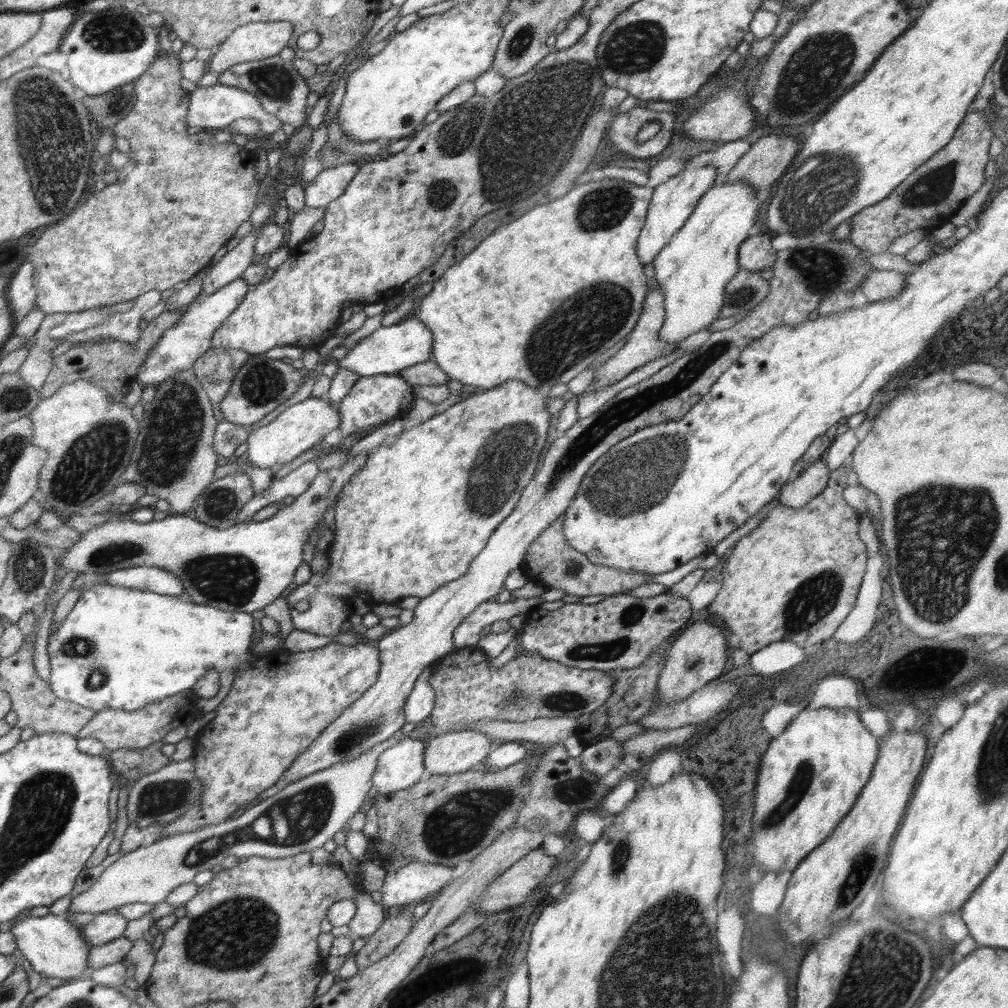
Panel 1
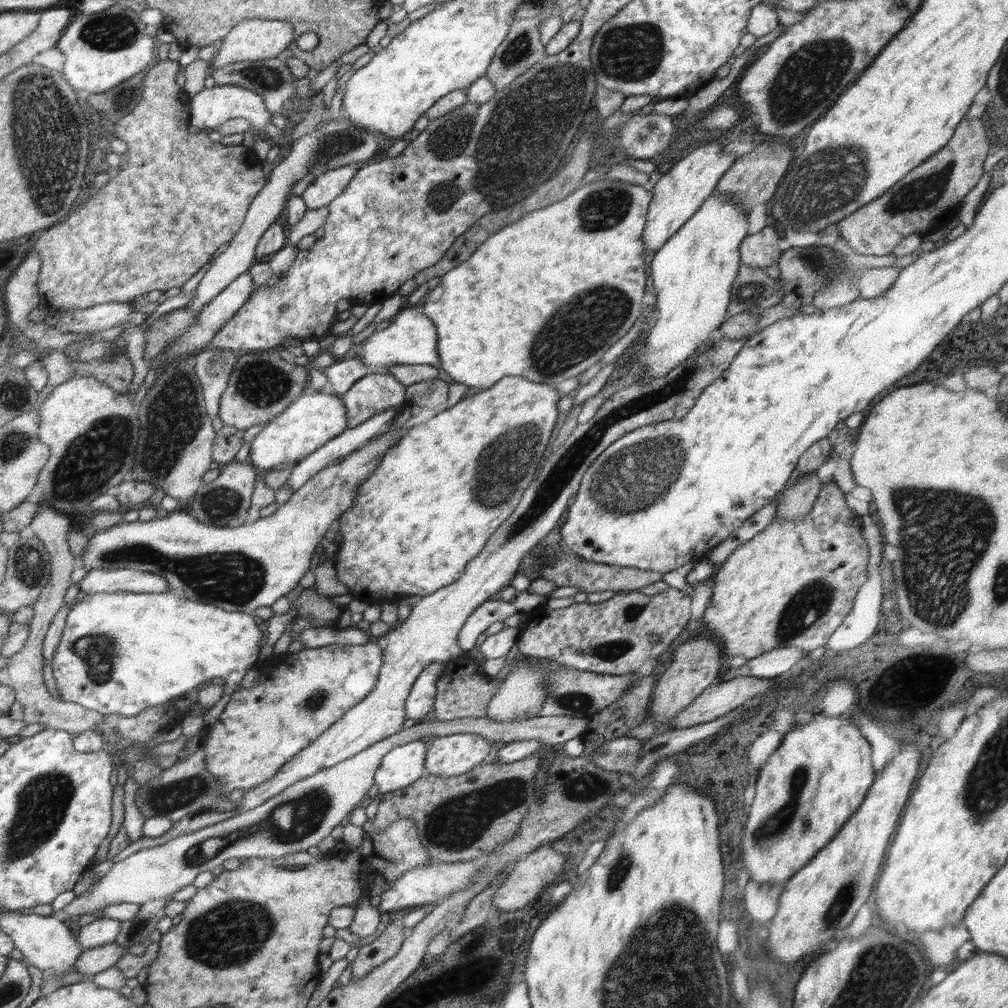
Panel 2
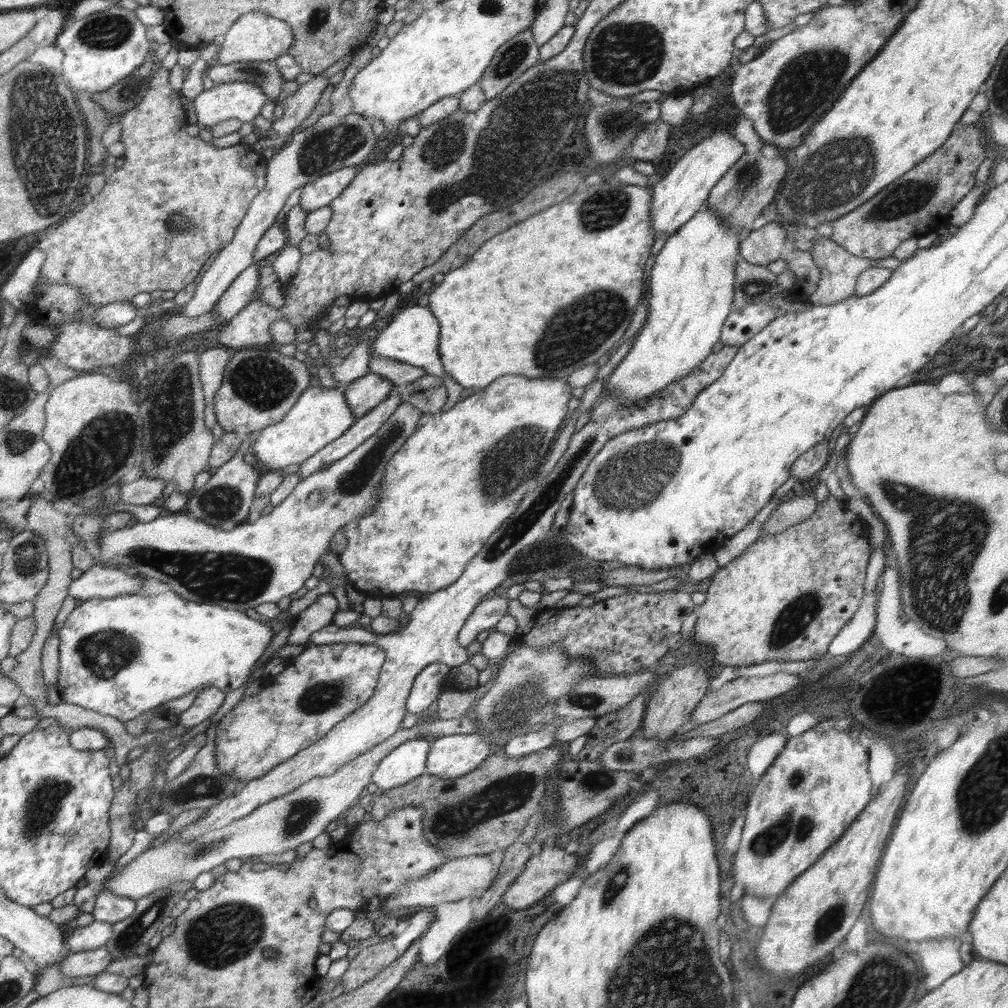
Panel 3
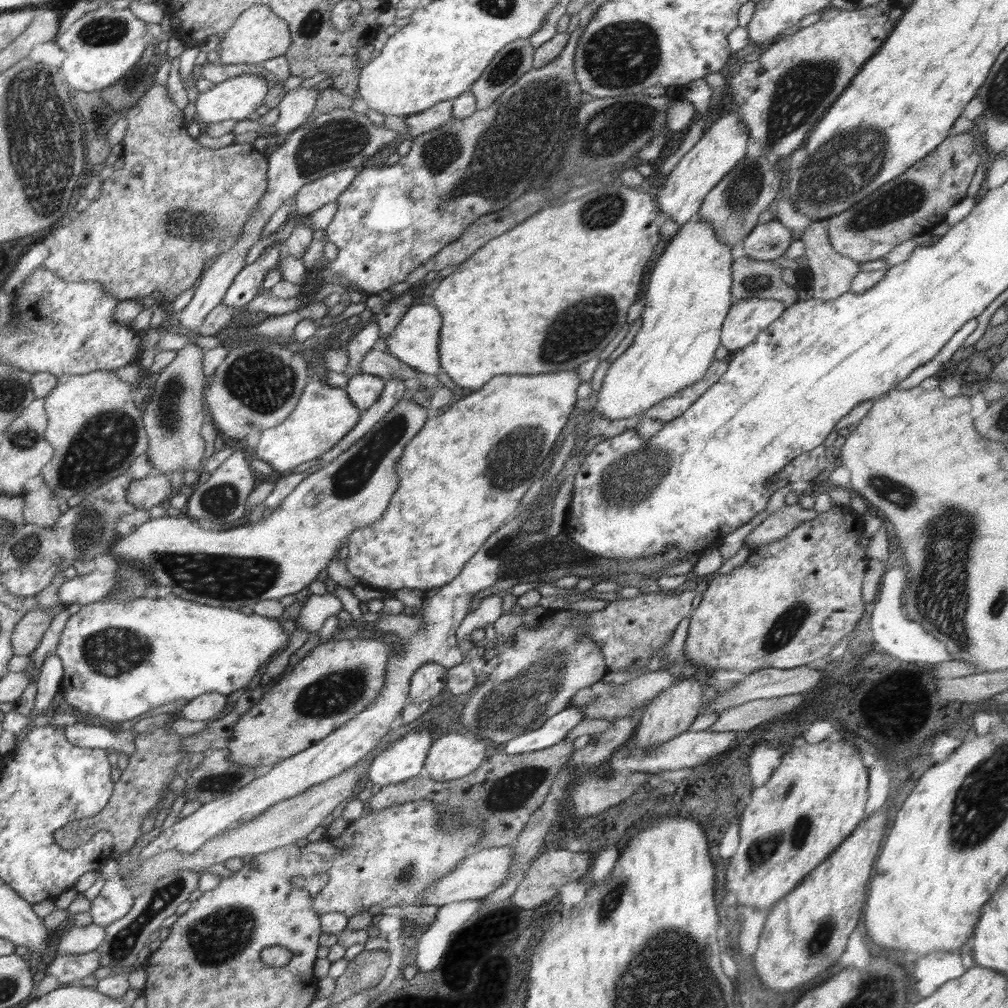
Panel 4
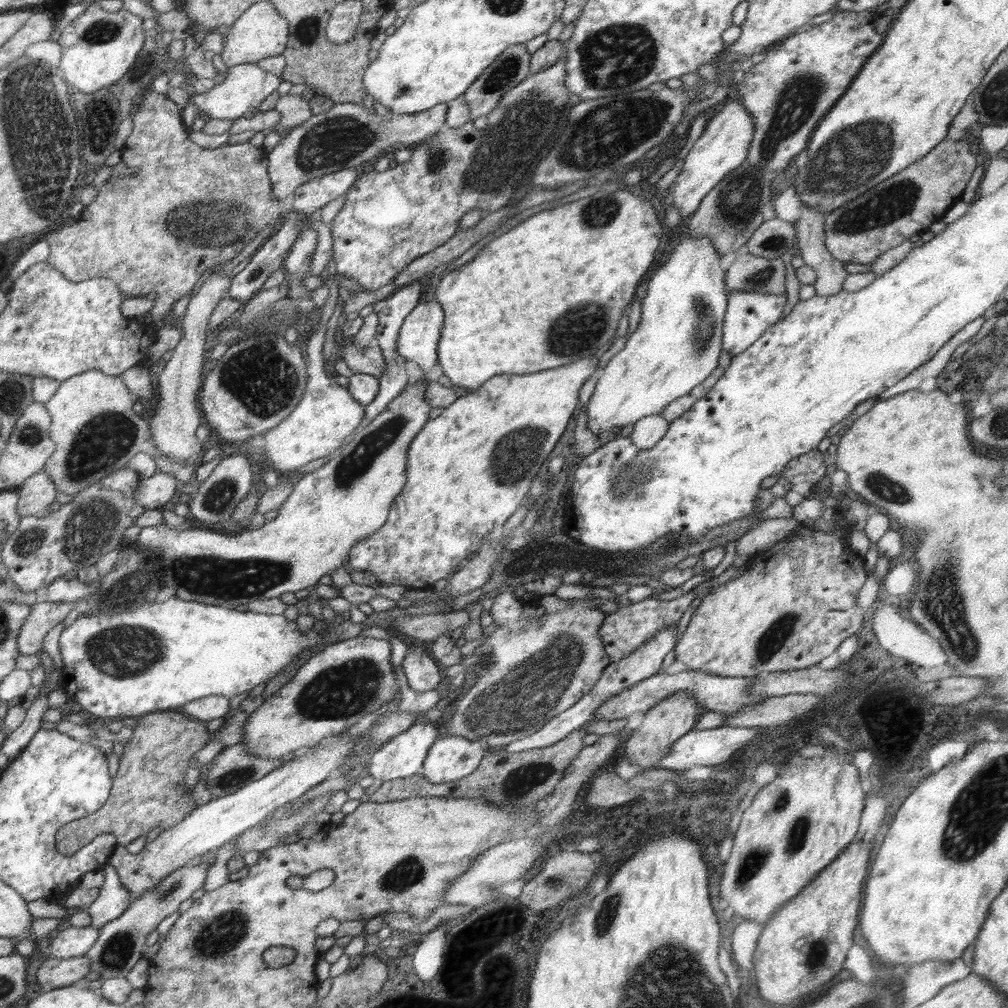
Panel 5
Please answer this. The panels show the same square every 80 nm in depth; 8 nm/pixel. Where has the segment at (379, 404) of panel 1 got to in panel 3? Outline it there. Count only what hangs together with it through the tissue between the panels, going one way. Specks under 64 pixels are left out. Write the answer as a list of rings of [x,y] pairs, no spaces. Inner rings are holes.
[[[366,373],[357,378],[343,390],[348,406],[357,419],[366,416],[369,410],[377,407],[394,388],[391,380],[379,374]]]

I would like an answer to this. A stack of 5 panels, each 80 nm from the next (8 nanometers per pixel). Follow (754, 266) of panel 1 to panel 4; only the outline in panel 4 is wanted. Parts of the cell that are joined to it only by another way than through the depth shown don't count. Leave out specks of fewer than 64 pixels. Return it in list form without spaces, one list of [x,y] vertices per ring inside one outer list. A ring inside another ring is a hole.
[[[779,220],[758,224],[744,240],[743,248],[750,258],[761,261],[780,260],[790,244],[792,232]]]

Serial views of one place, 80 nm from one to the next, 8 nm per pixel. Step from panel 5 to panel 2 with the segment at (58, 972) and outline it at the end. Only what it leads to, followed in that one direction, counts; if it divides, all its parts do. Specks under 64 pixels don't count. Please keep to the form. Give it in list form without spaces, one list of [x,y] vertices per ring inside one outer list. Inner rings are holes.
[[[113,941],[84,951],[80,954],[79,960],[75,962],[73,970],[84,974],[86,977],[91,977],[102,970],[115,966],[118,959],[125,953],[126,948]]]

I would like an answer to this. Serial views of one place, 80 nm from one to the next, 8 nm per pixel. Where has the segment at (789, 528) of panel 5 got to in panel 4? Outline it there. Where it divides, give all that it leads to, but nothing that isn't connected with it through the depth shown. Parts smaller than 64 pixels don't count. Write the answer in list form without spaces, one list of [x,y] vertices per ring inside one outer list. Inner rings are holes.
[[[787,504],[778,511],[771,513],[757,528],[754,528],[745,538],[750,549],[760,547],[780,540],[784,535],[792,532],[799,524],[814,520],[819,513],[816,509],[802,509],[799,505]]]

